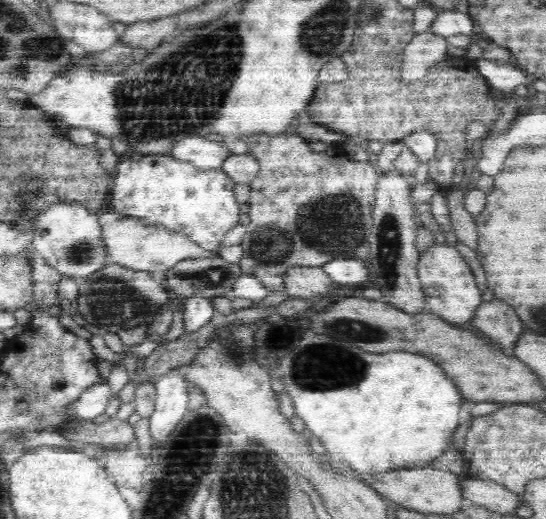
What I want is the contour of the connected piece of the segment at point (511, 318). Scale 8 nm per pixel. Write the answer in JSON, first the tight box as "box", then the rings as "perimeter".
{"box":[470,299,523,352],"perimeter":[[[494,299],[477,305],[473,312],[470,325],[492,339],[504,350],[512,352],[518,340],[521,339],[523,323],[514,309],[503,300]]]}

